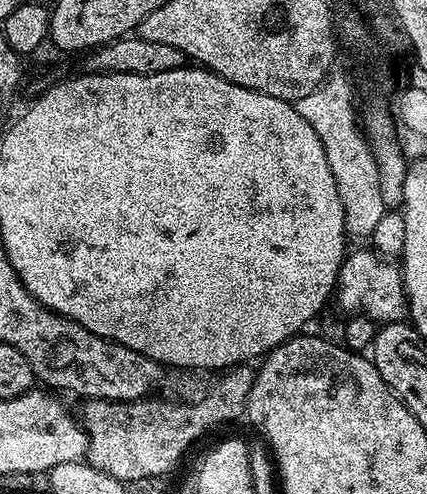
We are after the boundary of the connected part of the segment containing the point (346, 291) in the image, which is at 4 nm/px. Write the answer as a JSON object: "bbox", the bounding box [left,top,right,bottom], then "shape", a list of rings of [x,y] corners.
{"bbox":[336,248,408,325],"shape":[[[366,248],[360,249],[359,252],[351,251],[342,261],[336,285],[336,300],[338,296],[339,306],[346,314],[361,314],[379,325],[405,321],[408,313],[401,267],[393,259]]]}

